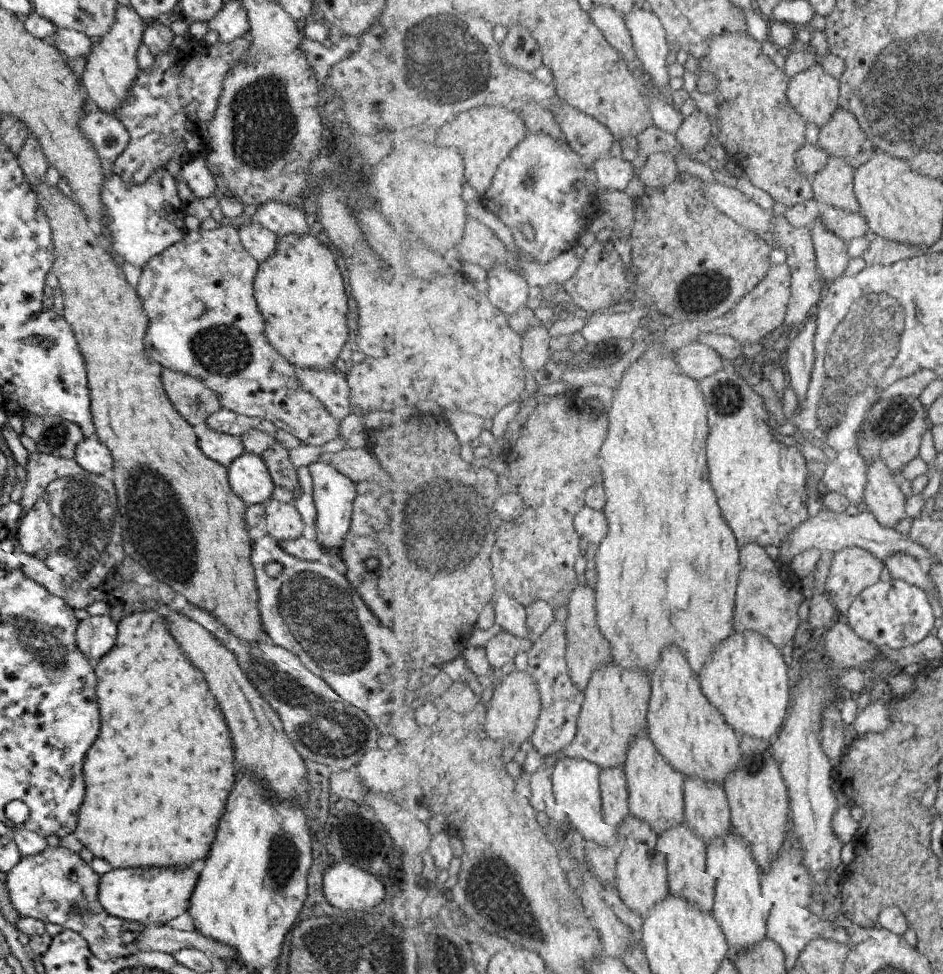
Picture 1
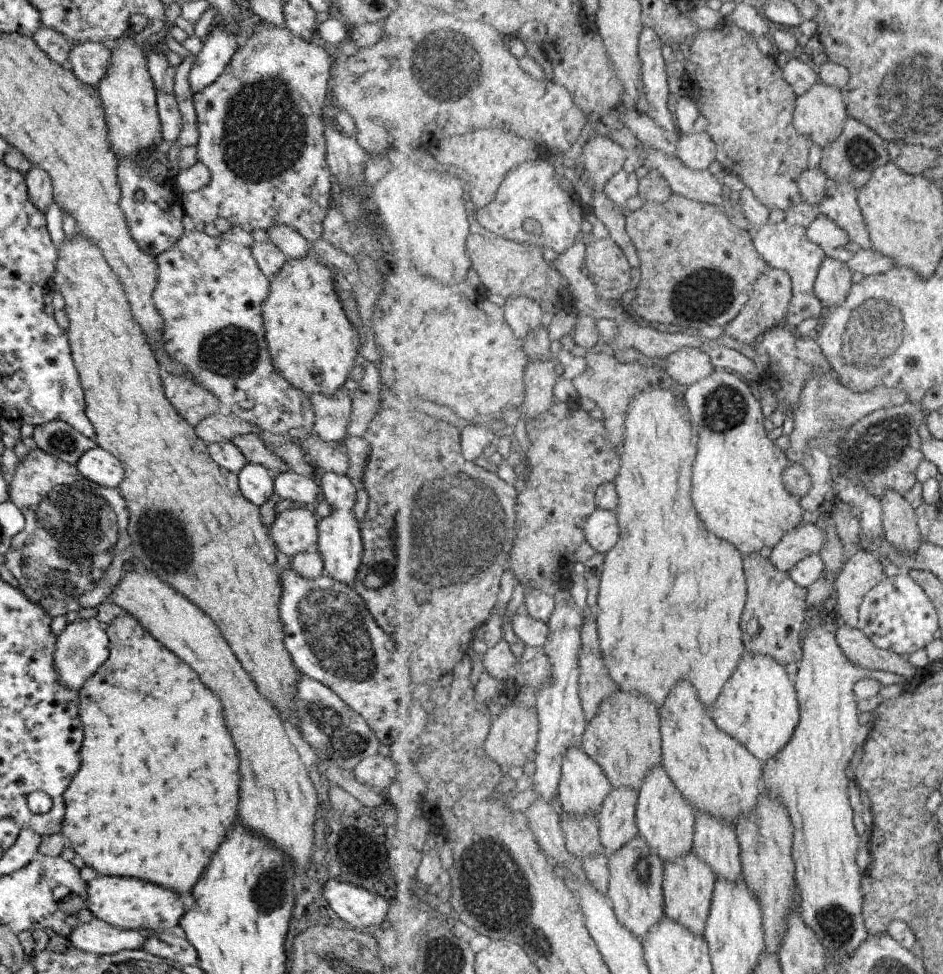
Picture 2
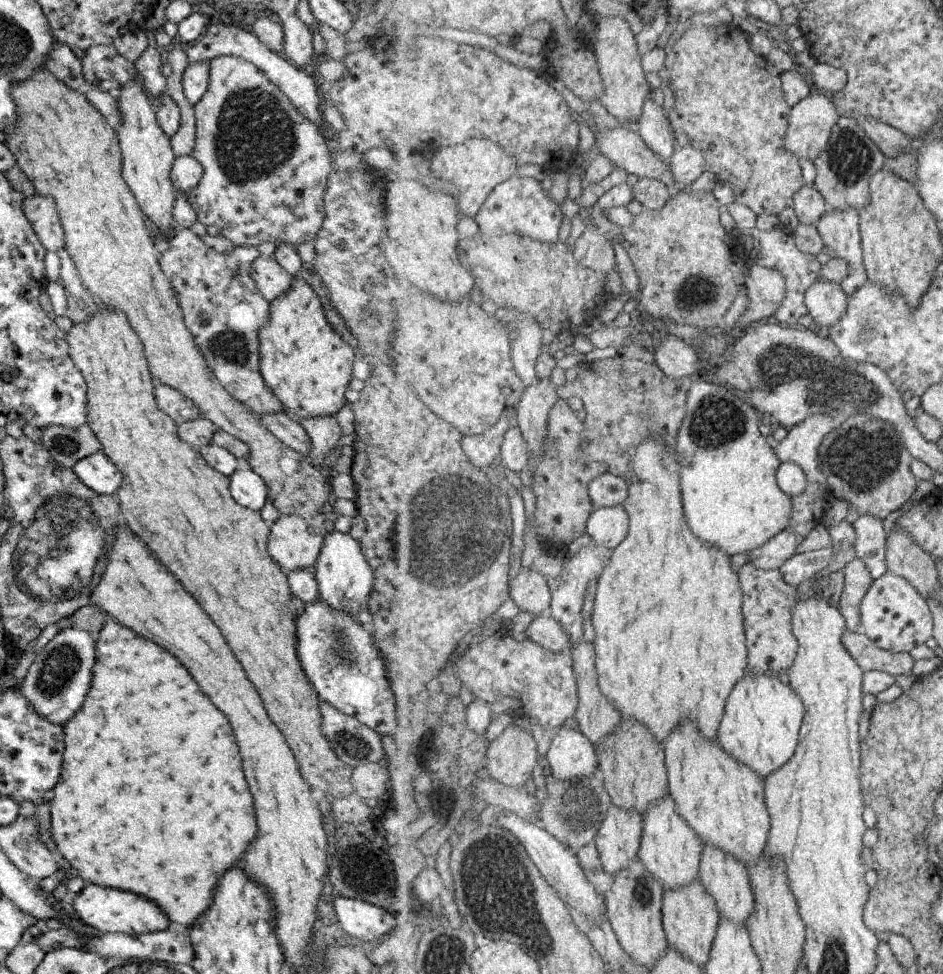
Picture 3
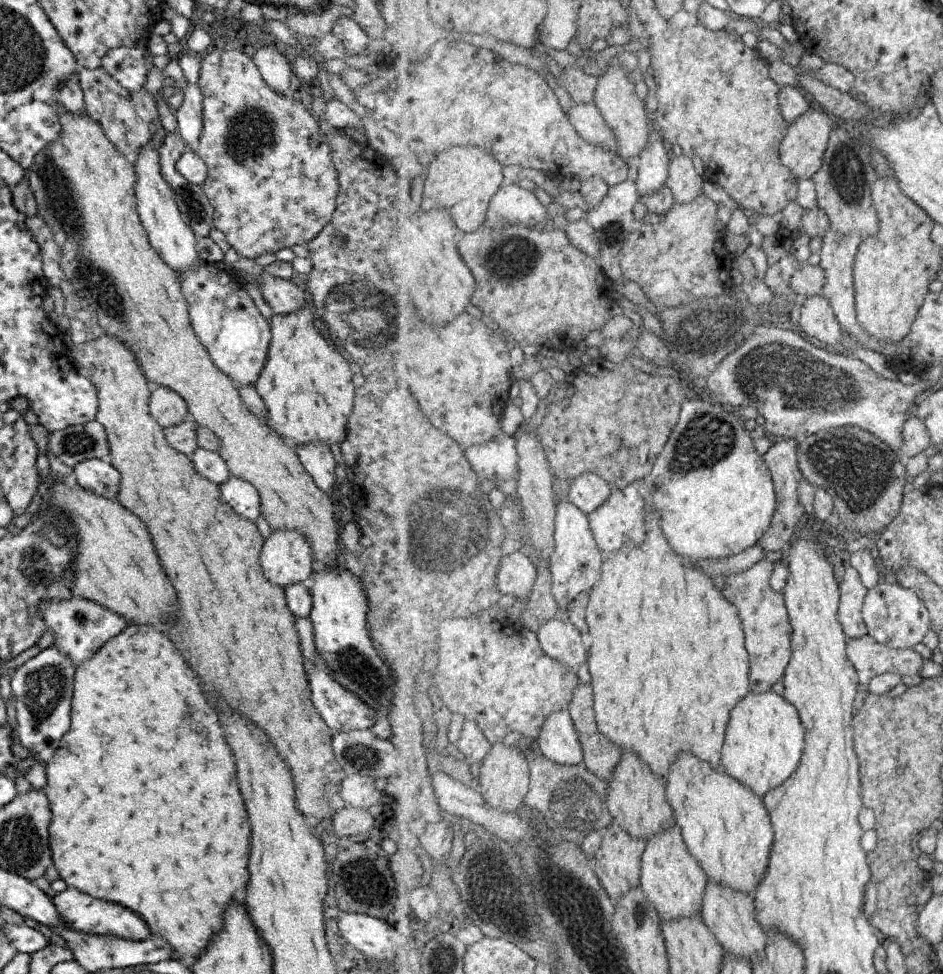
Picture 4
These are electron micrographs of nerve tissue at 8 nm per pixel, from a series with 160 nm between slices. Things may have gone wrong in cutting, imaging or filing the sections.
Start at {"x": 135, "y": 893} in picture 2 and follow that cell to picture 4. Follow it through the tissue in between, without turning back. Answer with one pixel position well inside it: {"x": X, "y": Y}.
{"x": 80, "y": 911}

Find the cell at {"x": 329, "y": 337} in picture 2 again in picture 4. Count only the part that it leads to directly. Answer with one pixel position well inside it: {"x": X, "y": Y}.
{"x": 307, "y": 388}

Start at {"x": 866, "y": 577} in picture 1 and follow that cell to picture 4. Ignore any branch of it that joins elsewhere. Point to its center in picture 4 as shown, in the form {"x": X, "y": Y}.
{"x": 853, "y": 592}

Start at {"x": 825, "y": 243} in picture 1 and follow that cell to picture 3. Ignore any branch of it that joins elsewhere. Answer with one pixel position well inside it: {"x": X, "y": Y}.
{"x": 827, "y": 301}

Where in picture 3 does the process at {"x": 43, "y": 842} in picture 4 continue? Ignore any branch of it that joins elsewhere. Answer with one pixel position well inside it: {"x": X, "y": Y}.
{"x": 19, "y": 843}

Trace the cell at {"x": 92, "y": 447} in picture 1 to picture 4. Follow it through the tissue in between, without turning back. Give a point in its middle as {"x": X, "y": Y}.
{"x": 96, "y": 476}

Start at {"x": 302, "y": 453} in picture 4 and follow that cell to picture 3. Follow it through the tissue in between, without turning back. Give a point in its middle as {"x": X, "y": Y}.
{"x": 324, "y": 431}

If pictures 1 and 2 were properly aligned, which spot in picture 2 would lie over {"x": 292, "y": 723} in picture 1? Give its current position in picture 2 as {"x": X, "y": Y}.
{"x": 286, "y": 720}

